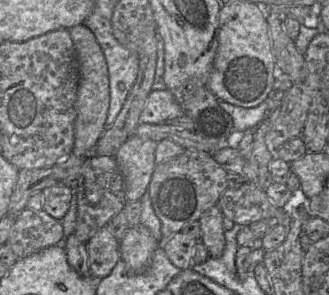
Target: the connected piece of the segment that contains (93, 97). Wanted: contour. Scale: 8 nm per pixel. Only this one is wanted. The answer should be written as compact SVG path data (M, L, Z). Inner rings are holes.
M83 23L68 29L73 41L79 65L76 119L74 123L74 146L72 154L87 157L106 130L106 119L110 105L109 74L104 53L93 32Z

